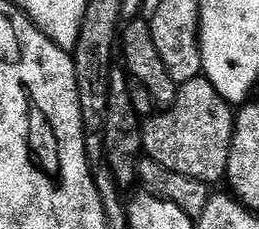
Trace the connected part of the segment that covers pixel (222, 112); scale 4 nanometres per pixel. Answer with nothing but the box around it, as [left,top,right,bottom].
[142,76,233,184]

